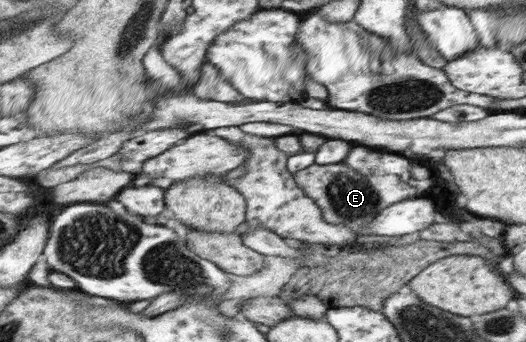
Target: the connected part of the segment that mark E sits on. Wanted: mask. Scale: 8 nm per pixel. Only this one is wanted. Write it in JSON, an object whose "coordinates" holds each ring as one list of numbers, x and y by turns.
{"coordinates":[[343,163,328,165,312,164,304,171,294,173,295,181,309,198,315,201,323,220,332,225,346,225,355,235,368,229,370,221,386,207,414,198,414,189,397,175,360,175]]}

